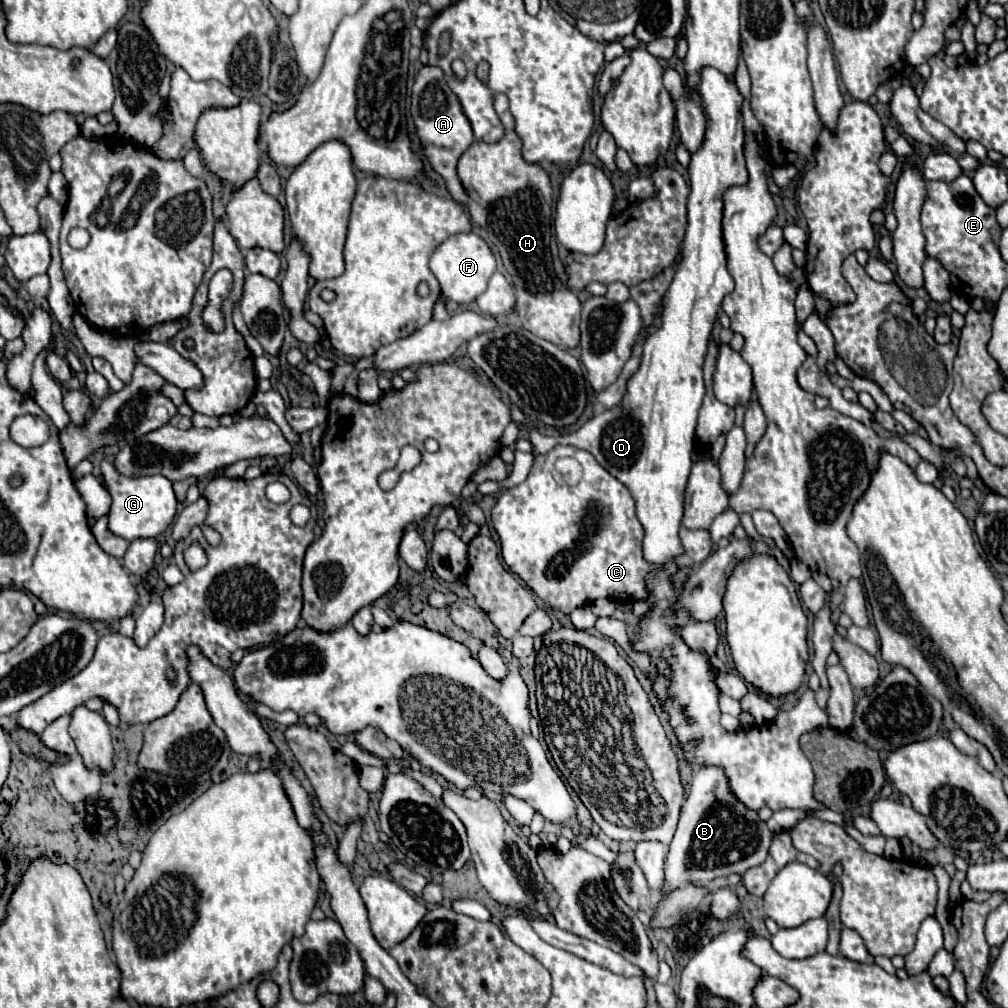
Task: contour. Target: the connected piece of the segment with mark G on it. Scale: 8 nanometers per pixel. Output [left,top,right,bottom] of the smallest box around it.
[101,462,178,542]

